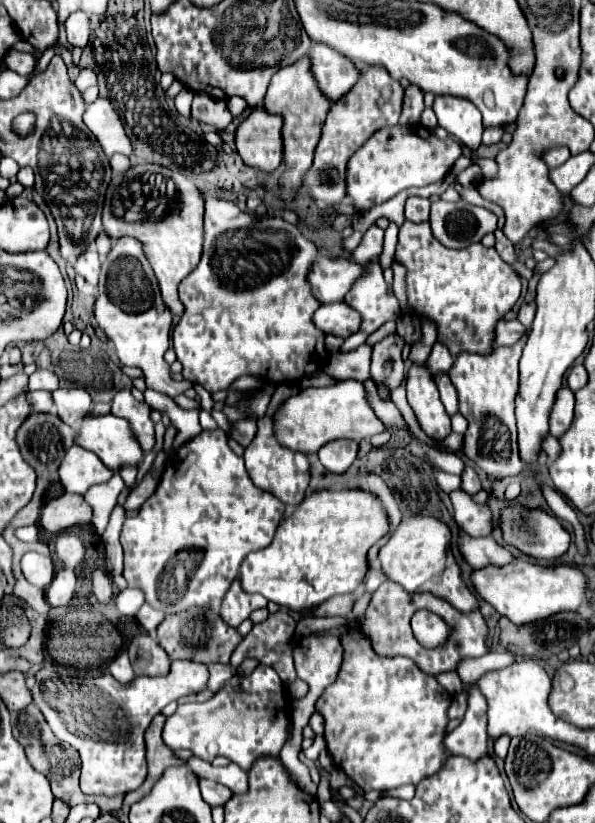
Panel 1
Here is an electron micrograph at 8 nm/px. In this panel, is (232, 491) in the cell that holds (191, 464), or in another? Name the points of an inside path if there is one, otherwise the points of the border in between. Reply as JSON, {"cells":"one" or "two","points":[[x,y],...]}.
{"cells":"one","points":[[210,485]]}

